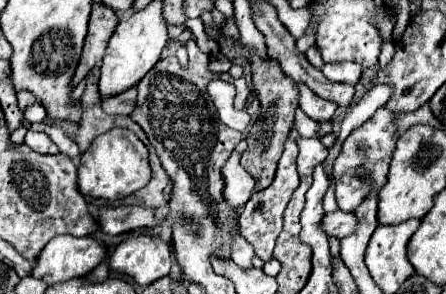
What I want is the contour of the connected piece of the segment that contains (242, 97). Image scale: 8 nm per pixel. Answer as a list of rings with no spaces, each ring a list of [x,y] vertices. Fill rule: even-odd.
[[[224,73],[222,77],[224,77],[224,81],[228,81],[228,83],[232,83],[232,85],[236,87],[234,107],[244,107],[244,103],[246,103],[246,97],[248,97],[248,93],[250,93],[250,89],[248,89],[246,81],[244,81],[242,77],[240,77],[240,79],[234,79],[234,77],[230,77],[230,73]]]

